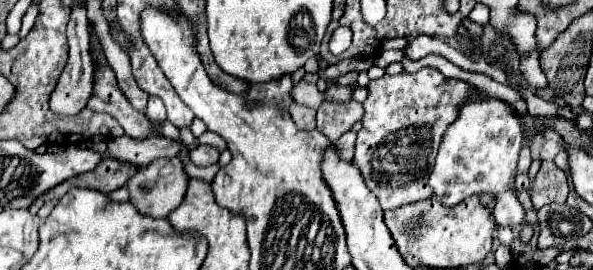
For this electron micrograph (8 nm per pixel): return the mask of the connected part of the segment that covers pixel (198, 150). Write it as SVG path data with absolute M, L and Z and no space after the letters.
M197 145L191 153L189 153L191 161L199 167L207 167L207 165L213 165L217 163L219 159L219 151L213 147L213 145Z

